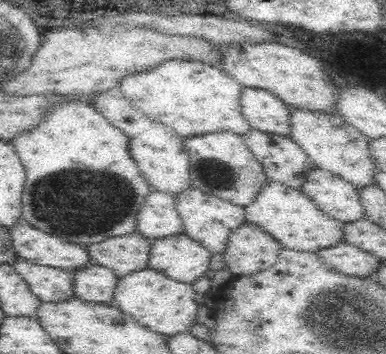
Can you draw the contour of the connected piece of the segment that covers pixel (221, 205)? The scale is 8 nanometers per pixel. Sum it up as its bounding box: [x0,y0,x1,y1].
[174,188,244,254]

